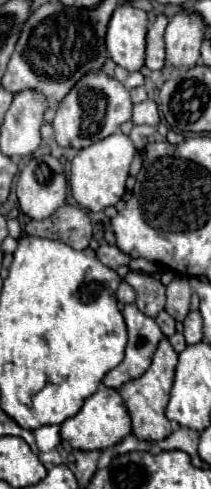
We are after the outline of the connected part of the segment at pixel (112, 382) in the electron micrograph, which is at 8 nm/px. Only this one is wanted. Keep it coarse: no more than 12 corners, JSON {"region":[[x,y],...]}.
{"region":[[136,305],[122,315],[128,345],[122,363],[104,377],[120,389],[150,367],[158,341],[156,321]]}

